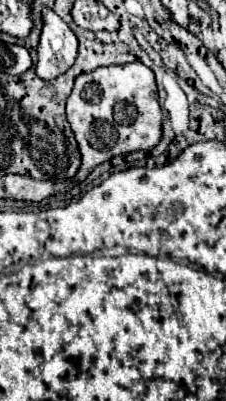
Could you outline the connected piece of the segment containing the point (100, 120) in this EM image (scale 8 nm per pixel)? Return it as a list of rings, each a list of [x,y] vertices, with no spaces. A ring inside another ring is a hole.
[[[142,62],[132,64],[118,64],[118,66],[104,66],[92,72],[80,74],[76,78],[74,90],[66,102],[66,116],[76,134],[78,148],[108,148],[108,160],[120,154],[136,152],[136,150],[150,150],[162,138],[162,108],[158,104],[158,88],[154,80],[154,72],[146,68]]]

